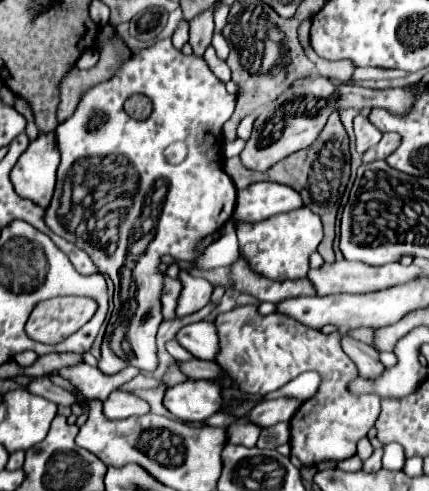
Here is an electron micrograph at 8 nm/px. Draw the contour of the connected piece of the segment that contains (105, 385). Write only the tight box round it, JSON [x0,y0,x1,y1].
[59,362,139,402]

